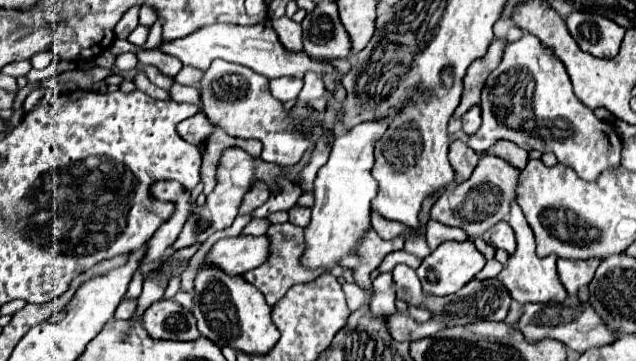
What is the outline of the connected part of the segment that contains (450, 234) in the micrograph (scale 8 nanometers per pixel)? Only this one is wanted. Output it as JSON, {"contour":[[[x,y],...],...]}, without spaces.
{"contour":[[[432,218],[426,222],[426,230],[424,230],[424,236],[426,236],[426,242],[430,246],[430,250],[436,250],[442,242],[446,240],[466,240],[468,234],[460,228],[446,228],[444,224],[440,222],[434,222]]]}

